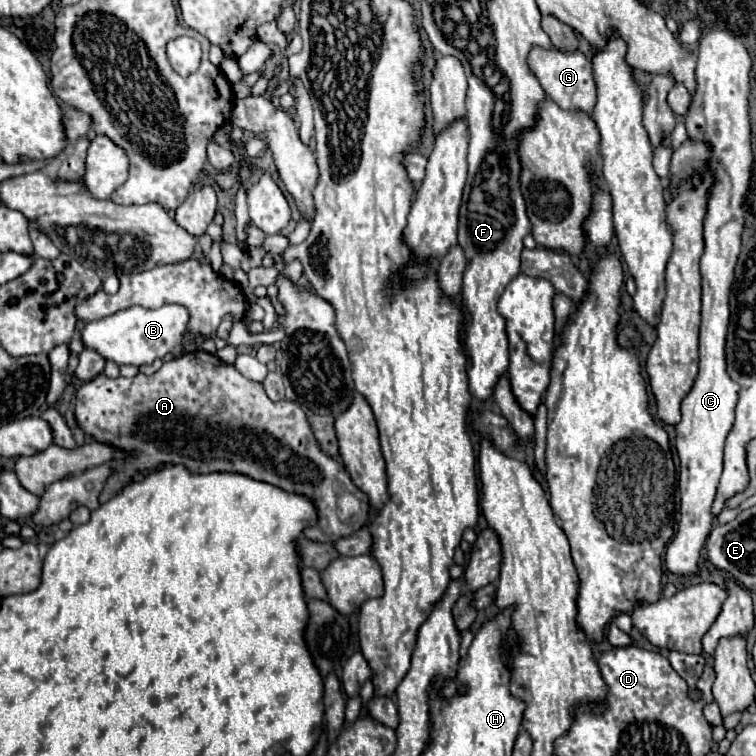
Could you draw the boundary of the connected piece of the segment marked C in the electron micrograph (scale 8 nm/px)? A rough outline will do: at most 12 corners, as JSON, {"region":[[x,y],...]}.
{"region":[[706,28],[686,132],[710,144],[700,372],[676,426],[680,522],[666,568],[696,574],[738,384],[728,296],[750,186],[750,68]]}

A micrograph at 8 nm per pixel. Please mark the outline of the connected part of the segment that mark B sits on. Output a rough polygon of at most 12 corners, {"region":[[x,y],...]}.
{"region":[[132,306],[88,322],[86,348],[152,364],[190,336],[190,312]]}

